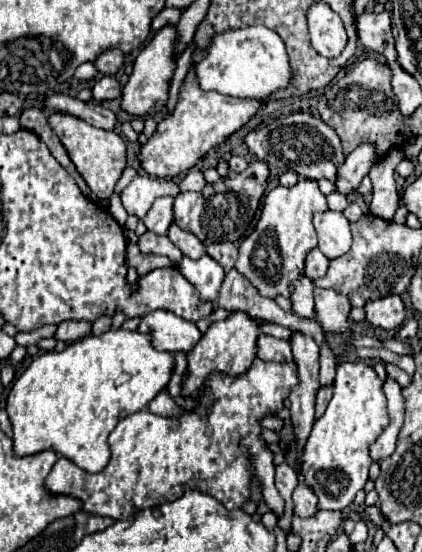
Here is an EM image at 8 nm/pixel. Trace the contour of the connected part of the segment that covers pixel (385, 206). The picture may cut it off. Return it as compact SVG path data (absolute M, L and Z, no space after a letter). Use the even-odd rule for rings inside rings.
M392 151L392 155L386 155L370 170L370 179L374 185L370 211L376 217L386 219L386 221L394 219L394 213L398 209L398 203L400 203L400 195L398 195L396 183L394 183L394 167L397 167L400 159L402 159L402 153Z

